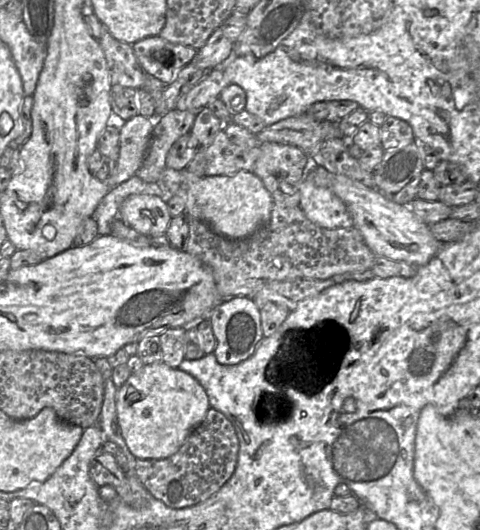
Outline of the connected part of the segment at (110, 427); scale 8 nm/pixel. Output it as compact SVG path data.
M111 377L105 381L104 401L99 421L96 425L100 426L107 440L118 445L125 455L124 452L130 450L121 434L121 429L118 424L116 412L117 389L118 387L114 384Z

